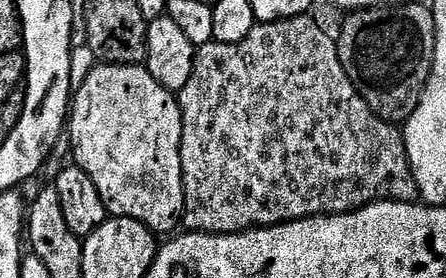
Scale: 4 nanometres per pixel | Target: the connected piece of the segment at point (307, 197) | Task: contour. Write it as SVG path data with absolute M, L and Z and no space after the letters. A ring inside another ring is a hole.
M300 16L297 18L285 18L281 22L264 22L256 24L253 32L245 40L237 44L225 44L224 42L210 42L198 47L195 55L195 67L193 76L189 76L189 84L178 91L179 107L183 110L183 145L178 147L181 154L181 164L183 165L183 181L181 189L183 191L183 221L182 225L191 232L202 232L205 234L242 234L245 230L254 230L265 226L279 226L282 222L295 222L298 218L313 218L320 214L348 214L351 210L359 210L362 206L367 206L370 202L382 202L390 200L392 202L415 202L419 198L419 186L415 183L415 177L411 171L412 159L409 157L409 148L403 143L403 136L398 125L392 124L378 118L371 109L367 101L359 95L359 90L349 80L345 68L339 59L339 48L334 37L331 38L311 19L311 16Z

